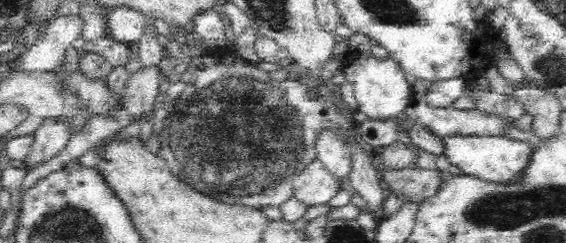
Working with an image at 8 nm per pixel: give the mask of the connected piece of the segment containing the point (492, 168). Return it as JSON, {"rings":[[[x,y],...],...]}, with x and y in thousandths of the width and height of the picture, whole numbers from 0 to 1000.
{"rings":[[[800,560],[786,568],[788,646],[807,691],[818,704],[820,724],[839,733],[864,761],[903,770],[929,741],[929,712],[943,658],[945,617],[954,584],[938,564],[935,576],[910,576],[882,560]]]}

